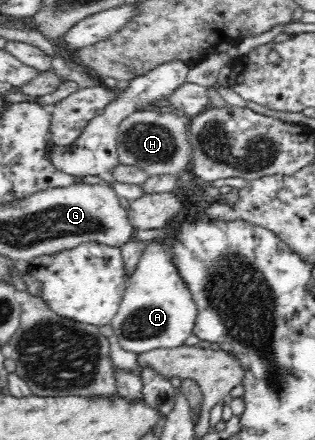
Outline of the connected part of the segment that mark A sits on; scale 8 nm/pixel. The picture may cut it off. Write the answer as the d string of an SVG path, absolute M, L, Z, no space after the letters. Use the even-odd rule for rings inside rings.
M153 239L145 244L136 269L126 281L117 314L110 322L121 348L139 355L157 348L179 348L194 334L198 308L174 263L172 245Z

